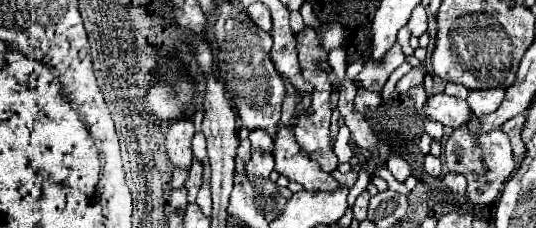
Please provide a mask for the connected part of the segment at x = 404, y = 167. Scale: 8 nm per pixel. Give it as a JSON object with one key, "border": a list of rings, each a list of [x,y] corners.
{"border":[[[398,154],[390,156],[390,158],[388,158],[388,162],[386,162],[386,166],[388,166],[388,170],[394,174],[394,178],[396,178],[396,180],[400,180],[400,182],[404,182],[404,180],[412,174],[410,164],[408,164],[402,156],[398,156]]]}

